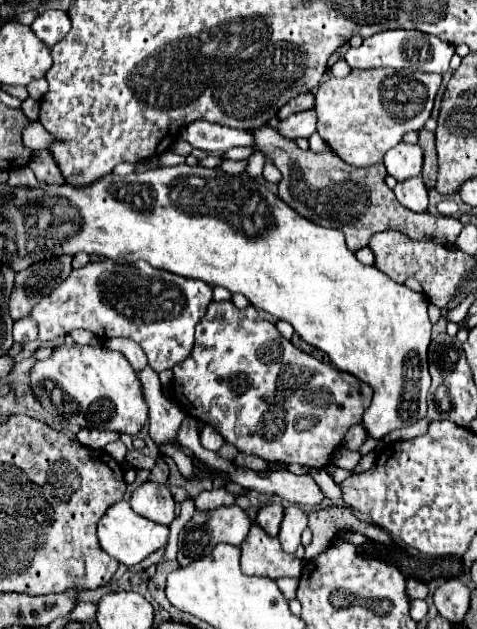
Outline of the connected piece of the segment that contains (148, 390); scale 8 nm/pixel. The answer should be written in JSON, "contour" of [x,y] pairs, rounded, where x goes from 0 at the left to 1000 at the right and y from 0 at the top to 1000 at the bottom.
{"contour":[[[308,582],[287,598],[300,607],[304,636],[312,642],[312,693],[321,696],[321,703],[329,709],[342,709],[342,706],[371,706],[375,709],[371,687],[375,687],[375,677],[379,677],[388,658],[379,655],[379,649],[371,642],[354,639],[342,630],[333,598],[325,588],[317,588]]]}

